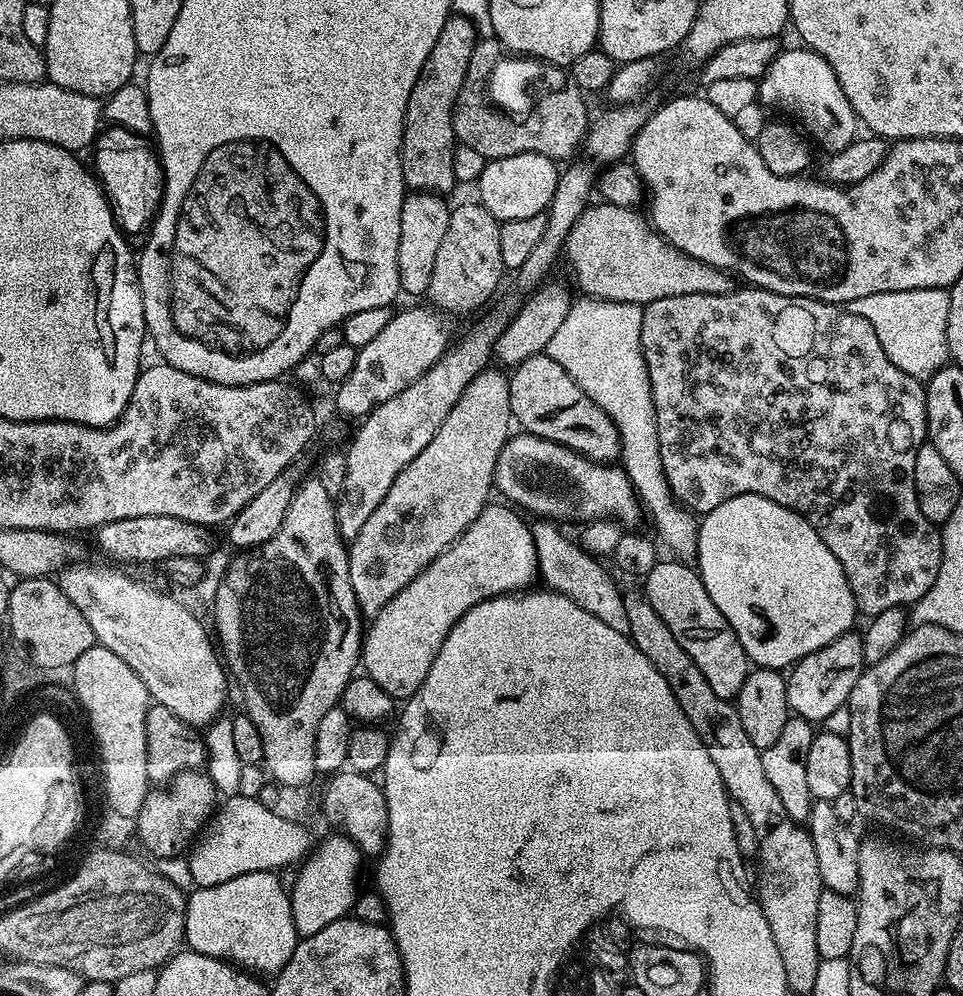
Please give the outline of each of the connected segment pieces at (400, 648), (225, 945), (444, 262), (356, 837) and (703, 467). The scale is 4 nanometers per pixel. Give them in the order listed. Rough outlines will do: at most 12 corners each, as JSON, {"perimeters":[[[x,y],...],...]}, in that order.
{"perimeters":[[[489,503],[377,616],[362,668],[419,692],[476,604],[538,576],[531,529]],[[276,872],[186,900],[194,952],[275,974],[298,937]],[[460,204],[438,246],[426,296],[472,312],[506,275],[500,224]],[[331,775],[320,808],[365,857],[388,845],[383,787]],[[643,305],[673,501],[764,496],[857,609],[918,603],[941,529],[925,385],[847,307]]]}

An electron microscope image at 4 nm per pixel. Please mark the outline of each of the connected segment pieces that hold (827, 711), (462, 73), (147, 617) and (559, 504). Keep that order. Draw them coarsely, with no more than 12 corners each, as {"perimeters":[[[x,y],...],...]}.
{"perimeters":[[[859,631],[806,654],[786,679],[803,720],[830,719],[865,669]],[[449,15],[410,90],[400,157],[411,191],[457,187],[452,112],[478,41]],[[76,562],[59,573],[96,644],[155,703],[212,724],[230,680],[174,597]],[[509,436],[494,488],[533,517],[636,524],[622,467]]]}

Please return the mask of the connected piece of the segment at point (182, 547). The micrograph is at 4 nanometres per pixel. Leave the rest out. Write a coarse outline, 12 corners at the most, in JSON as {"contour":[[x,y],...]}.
{"contour":[[146,514],[95,529],[104,556],[156,564],[208,558],[207,524]]}

